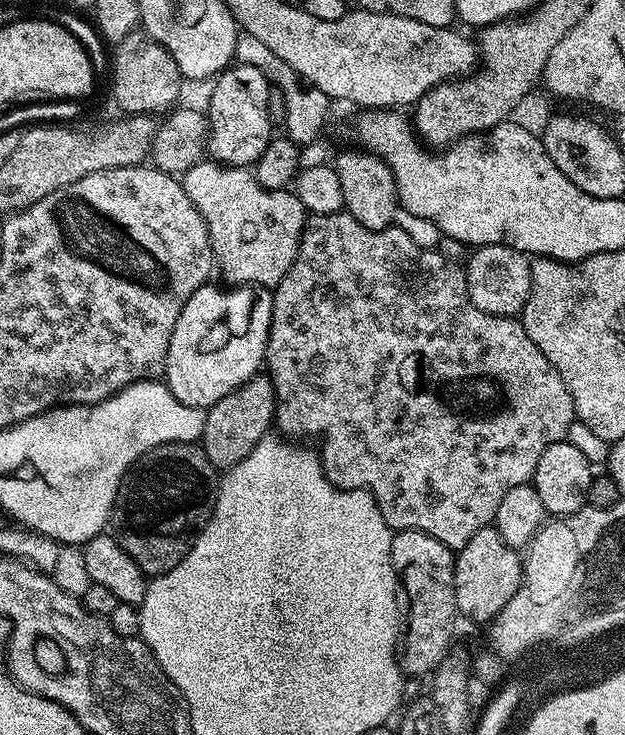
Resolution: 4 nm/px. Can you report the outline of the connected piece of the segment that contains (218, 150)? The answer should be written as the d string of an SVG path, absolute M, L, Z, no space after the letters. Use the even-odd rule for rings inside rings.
M233 63L215 77L212 88L212 109L207 109L208 143L206 152L218 164L247 168L262 158L266 146L274 139L274 127L267 113L270 81L254 66Z

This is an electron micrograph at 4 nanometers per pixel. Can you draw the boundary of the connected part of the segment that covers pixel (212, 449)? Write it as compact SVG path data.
M257 374L226 398L214 402L204 417L202 447L217 470L227 470L242 462L258 446L263 436L269 435L276 418L276 395L267 375Z

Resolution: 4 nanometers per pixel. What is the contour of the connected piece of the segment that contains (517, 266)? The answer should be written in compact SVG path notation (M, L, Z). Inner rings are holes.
M505 244L479 245L473 252L464 266L471 304L491 316L519 315L529 300L532 285L532 263L528 254Z

